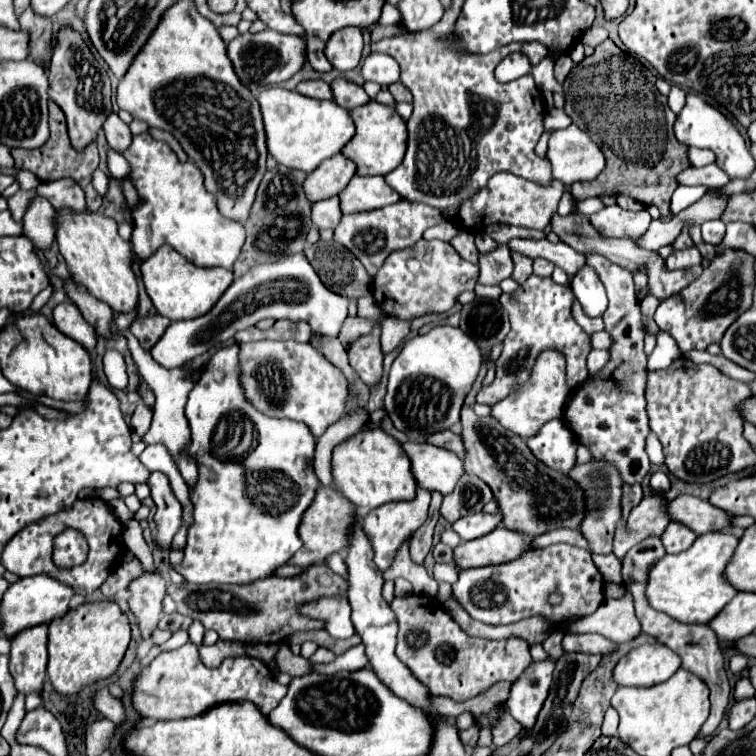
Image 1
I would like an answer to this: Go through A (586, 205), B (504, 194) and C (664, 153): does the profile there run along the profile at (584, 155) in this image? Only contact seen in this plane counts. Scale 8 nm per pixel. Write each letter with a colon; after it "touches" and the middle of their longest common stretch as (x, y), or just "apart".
A: apart
B: touches (560, 182)
C: touches (599, 149)

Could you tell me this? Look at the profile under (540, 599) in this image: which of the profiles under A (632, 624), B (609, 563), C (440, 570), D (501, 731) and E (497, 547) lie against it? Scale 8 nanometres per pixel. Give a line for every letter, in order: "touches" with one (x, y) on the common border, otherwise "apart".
A: touches (594, 611)
B: touches (597, 568)
C: touches (457, 577)
D: apart
E: touches (498, 563)

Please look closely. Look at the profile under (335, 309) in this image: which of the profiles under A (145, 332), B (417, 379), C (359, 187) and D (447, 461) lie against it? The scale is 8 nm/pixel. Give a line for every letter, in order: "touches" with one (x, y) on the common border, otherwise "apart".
A: touches (160, 337)
B: apart
C: apart
D: apart

